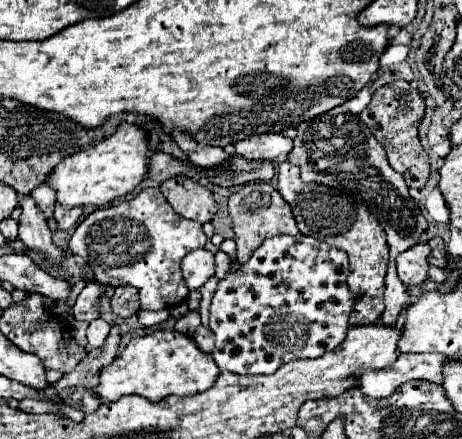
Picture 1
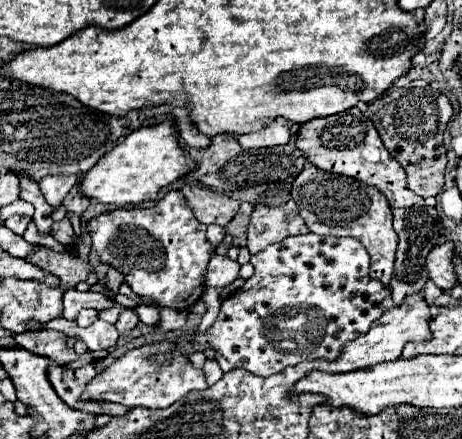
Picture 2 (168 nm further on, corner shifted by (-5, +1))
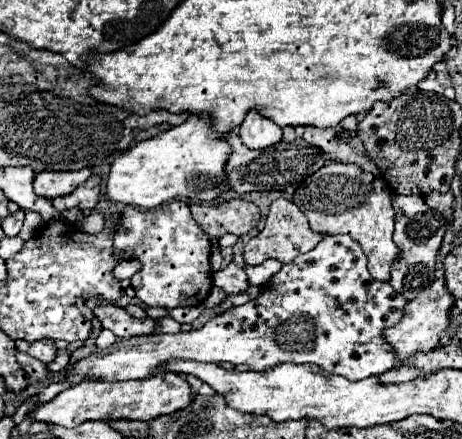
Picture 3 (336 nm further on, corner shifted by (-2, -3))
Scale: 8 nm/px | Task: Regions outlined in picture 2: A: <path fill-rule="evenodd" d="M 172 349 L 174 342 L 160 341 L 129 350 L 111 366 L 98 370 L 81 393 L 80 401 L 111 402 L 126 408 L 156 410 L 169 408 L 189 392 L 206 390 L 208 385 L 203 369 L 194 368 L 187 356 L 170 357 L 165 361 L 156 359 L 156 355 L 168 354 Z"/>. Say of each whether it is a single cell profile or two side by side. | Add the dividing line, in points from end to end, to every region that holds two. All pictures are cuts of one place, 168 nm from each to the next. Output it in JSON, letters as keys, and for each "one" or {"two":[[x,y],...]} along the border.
{"A":"one"}

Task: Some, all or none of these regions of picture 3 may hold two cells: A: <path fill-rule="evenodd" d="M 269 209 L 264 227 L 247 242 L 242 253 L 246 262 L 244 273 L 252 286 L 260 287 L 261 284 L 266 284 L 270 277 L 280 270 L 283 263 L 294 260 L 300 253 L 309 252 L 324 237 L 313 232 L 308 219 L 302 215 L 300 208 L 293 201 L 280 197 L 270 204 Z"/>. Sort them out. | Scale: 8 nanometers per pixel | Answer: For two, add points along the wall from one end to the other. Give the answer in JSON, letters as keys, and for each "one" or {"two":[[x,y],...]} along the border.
{"A":{"two":[[282,263],[279,260],[268,258],[260,264],[251,265],[249,263],[246,265]]}}

